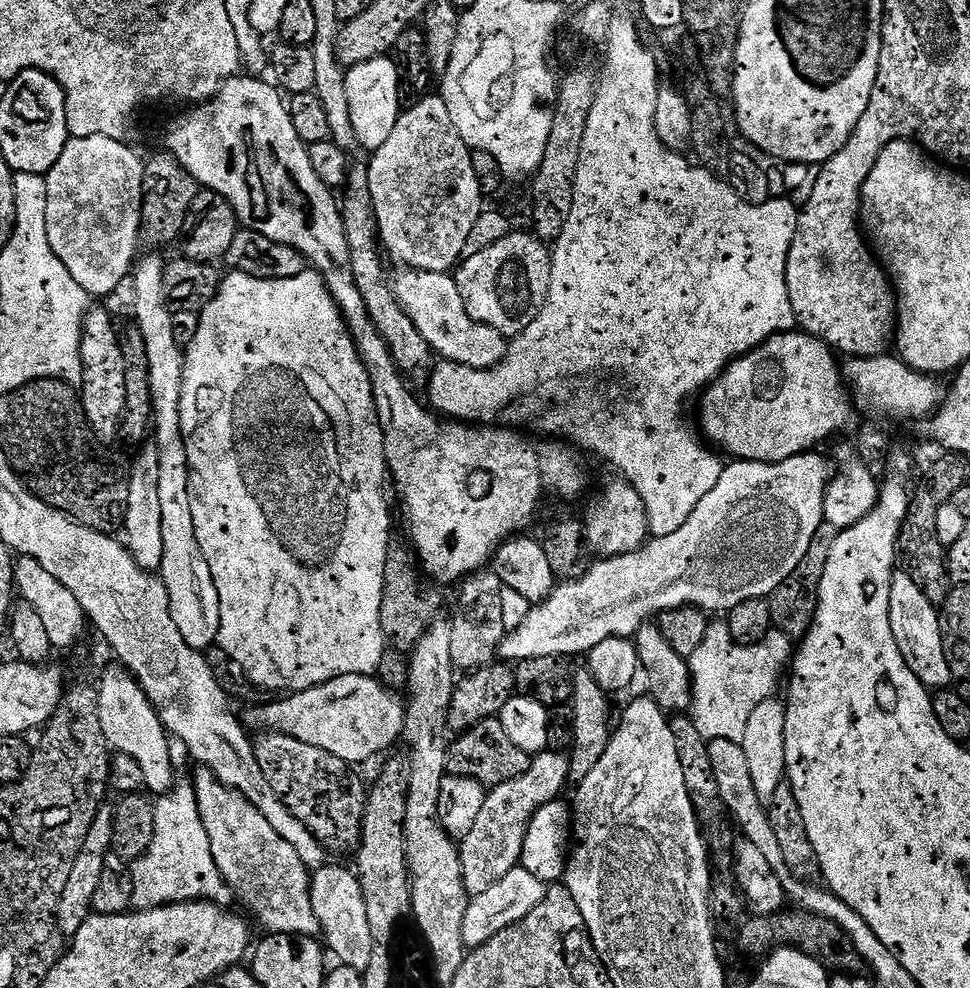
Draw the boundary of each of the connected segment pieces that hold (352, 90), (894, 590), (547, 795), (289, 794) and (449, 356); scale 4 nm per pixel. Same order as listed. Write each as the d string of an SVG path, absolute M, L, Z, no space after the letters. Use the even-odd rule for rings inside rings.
M387 55L367 60L347 69L344 77L346 102L349 103L350 122L354 122L354 134L359 143L364 143L368 150L381 148L390 136L400 117L400 88L402 77L396 61Z
M897 570L888 584L886 596L886 619L892 631L892 640L902 654L906 666L929 690L944 690L953 683L944 660L943 640L940 634L938 608L928 601L929 593L914 582L906 572Z
M545 750L533 755L528 767L520 775L501 779L487 789L472 825L468 827L458 844L461 878L468 894L481 892L497 877L517 867L518 843L522 827L529 819L528 812L535 813L536 804L547 805L548 801L555 800L561 795L560 791L568 780L570 760L567 755L559 756L552 751Z
M271 730L261 733L251 745L252 754L262 778L266 778L282 806L286 806L325 849L333 848L336 852L355 849L360 843L360 824L364 821L366 788L352 780L353 769L349 764L318 746L298 742L293 736Z
M400 270L391 281L391 286L398 306L406 312L418 334L422 334L429 349L437 352L440 360L450 360L471 368L490 368L503 359L506 337L482 322L474 322L474 318L466 314L466 306L462 306L458 286L451 275Z

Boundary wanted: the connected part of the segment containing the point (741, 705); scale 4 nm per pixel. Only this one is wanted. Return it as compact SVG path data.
M709 623L700 645L692 656L687 657L688 673L691 676L692 724L706 738L739 741L744 732L744 720L752 705L758 700L769 699L779 684L781 687L780 671L783 668L785 671L793 655L794 644L788 641L786 633L771 628L763 633L765 636L761 640L738 642L727 623Z

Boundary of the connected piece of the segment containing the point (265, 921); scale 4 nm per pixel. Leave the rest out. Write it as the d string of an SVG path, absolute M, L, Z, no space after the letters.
M207 770L197 771L196 780L194 779L194 791L196 794L196 806L198 814L202 820L202 826L210 840L210 850L214 862L222 878L228 883L229 893L236 896L260 919L260 924L269 933L289 932L292 936L315 937L319 933L320 927L318 920L314 918L314 908L310 902L308 885L310 883L309 865L298 858L298 852L290 842L286 842L266 822L266 818L257 811L256 807L244 797L240 792L232 789L216 779L213 772Z

